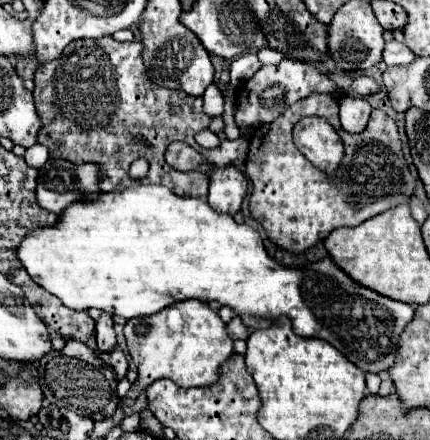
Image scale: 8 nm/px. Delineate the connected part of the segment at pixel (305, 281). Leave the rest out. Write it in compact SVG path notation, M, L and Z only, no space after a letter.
M128 186L102 192L96 200L70 204L58 216L54 226L28 232L16 254L30 278L72 310L86 312L90 308L98 308L112 316L130 320L136 316L150 316L170 304L196 298L202 302L216 300L238 314L248 312L270 318L286 314L290 316L298 336L322 338L338 348L362 372L374 374L386 372L394 364L398 338L414 314L412 306L356 284L330 258L304 268L286 268L274 262L264 250L260 234L254 228L236 224L232 216L216 214L208 202L200 198L180 198L166 186Z

